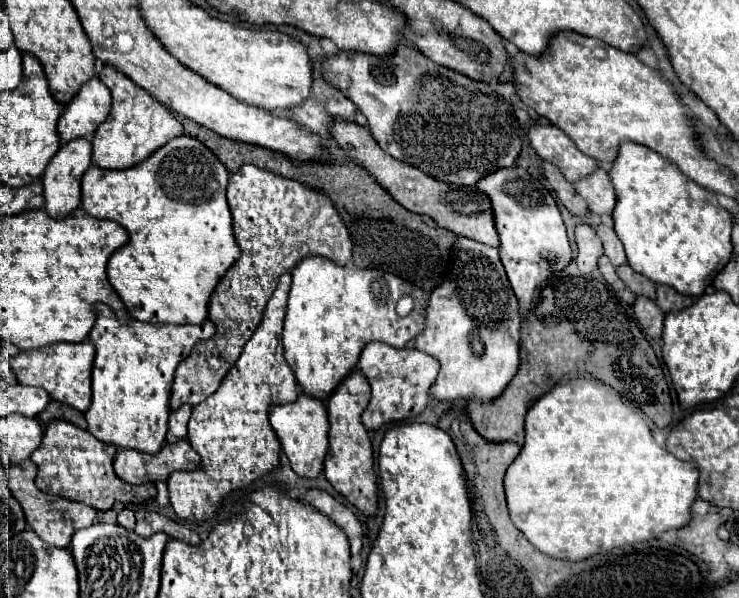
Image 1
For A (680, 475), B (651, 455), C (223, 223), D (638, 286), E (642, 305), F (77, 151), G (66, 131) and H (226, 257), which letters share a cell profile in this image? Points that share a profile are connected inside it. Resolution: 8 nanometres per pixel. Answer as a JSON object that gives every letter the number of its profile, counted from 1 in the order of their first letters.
{"A":1,"B":1,"C":2,"D":3,"E":4,"F":5,"G":6,"H":2}

